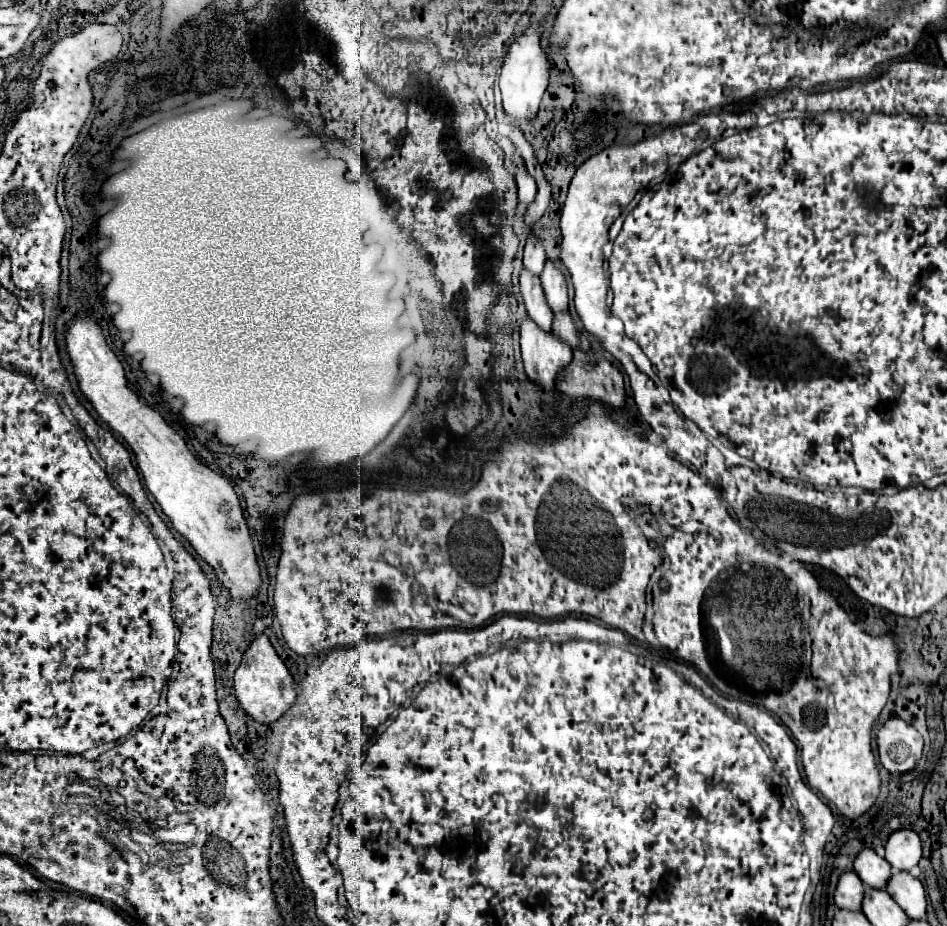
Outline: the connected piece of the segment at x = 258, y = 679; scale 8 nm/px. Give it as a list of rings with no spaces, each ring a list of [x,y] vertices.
[[[262,634],[258,636],[250,648],[246,650],[240,668],[234,676],[234,692],[240,700],[244,712],[252,716],[260,724],[272,724],[276,722],[294,702],[296,702],[296,690],[294,690],[294,678],[272,648],[270,640]]]

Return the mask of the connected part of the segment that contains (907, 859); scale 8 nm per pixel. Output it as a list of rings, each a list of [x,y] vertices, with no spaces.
[[[896,830],[888,836],[886,842],[886,860],[894,870],[912,870],[922,856],[920,838],[914,830]]]

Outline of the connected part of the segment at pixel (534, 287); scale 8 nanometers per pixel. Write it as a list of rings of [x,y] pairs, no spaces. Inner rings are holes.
[[[522,268],[522,274],[520,274],[520,292],[524,296],[524,304],[526,304],[526,310],[530,314],[530,318],[542,328],[542,330],[552,330],[552,310],[546,302],[546,296],[544,296],[544,290],[540,286],[540,278],[538,276],[532,276],[526,268]]]

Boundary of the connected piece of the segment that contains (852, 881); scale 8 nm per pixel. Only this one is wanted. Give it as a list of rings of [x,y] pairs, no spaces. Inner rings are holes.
[[[844,872],[838,878],[836,890],[834,890],[834,902],[838,908],[844,910],[860,910],[860,900],[864,898],[864,884],[854,872]]]

